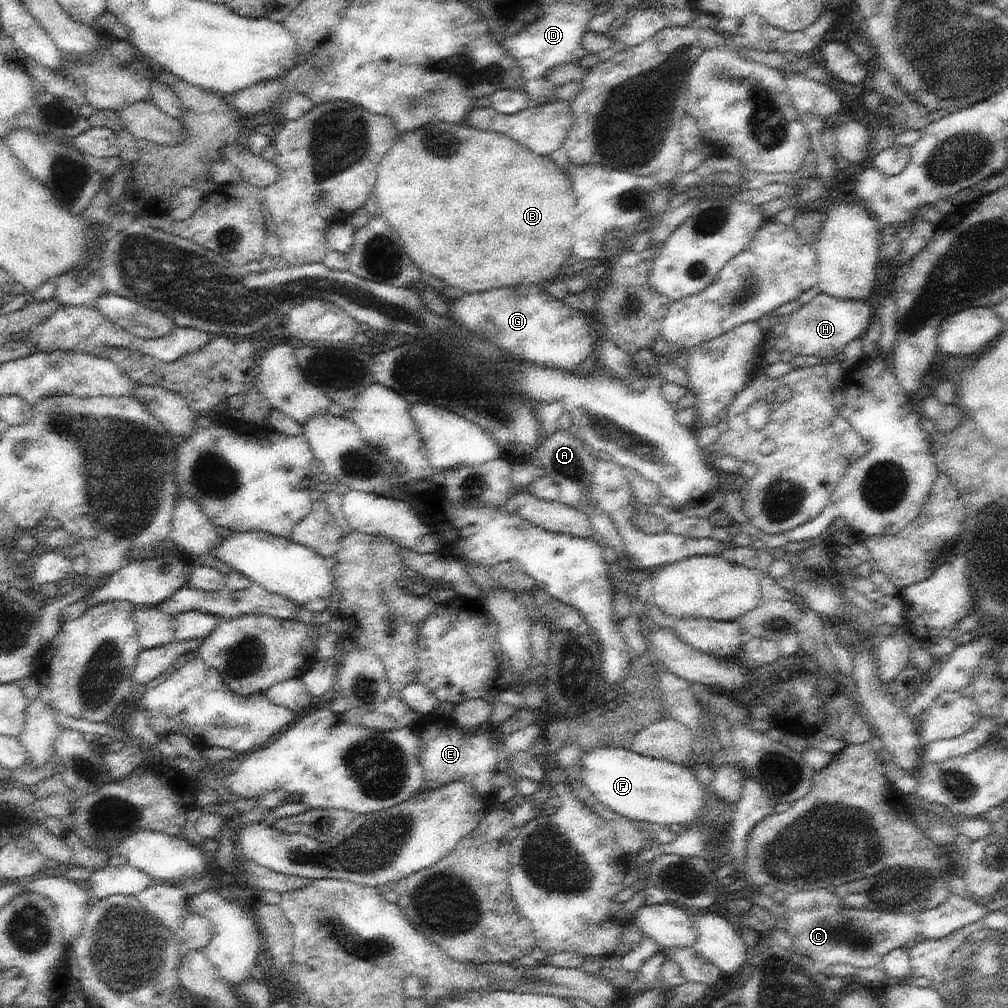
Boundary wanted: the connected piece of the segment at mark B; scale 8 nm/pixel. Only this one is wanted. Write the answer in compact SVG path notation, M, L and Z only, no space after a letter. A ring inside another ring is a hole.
M432 122L426 127L416 128L414 132L399 135L392 148L382 156L376 166L377 178L373 190L382 218L398 233L408 256L423 273L440 278L446 286L456 286L464 292L488 292L502 286L530 286L544 280L554 280L565 263L573 261L573 228L578 218L577 200L573 191L569 171L562 170L546 155L532 152L527 146L520 145L509 136L494 131L483 131L465 122L450 124Z

